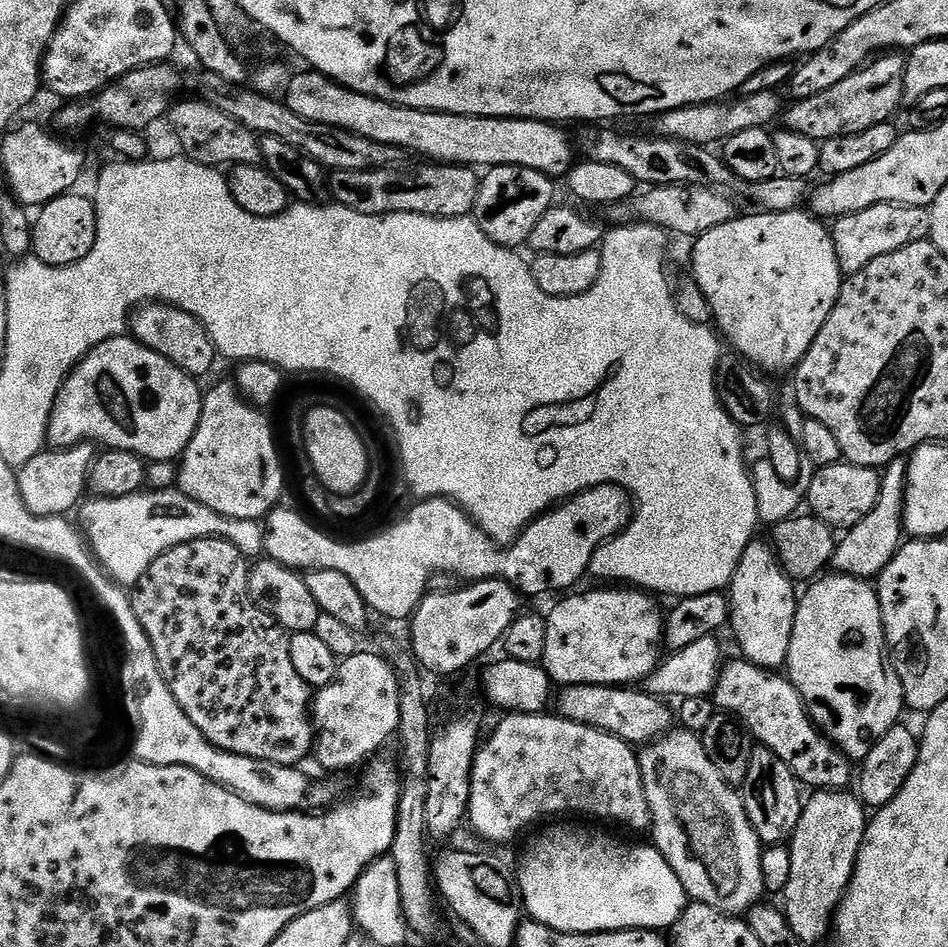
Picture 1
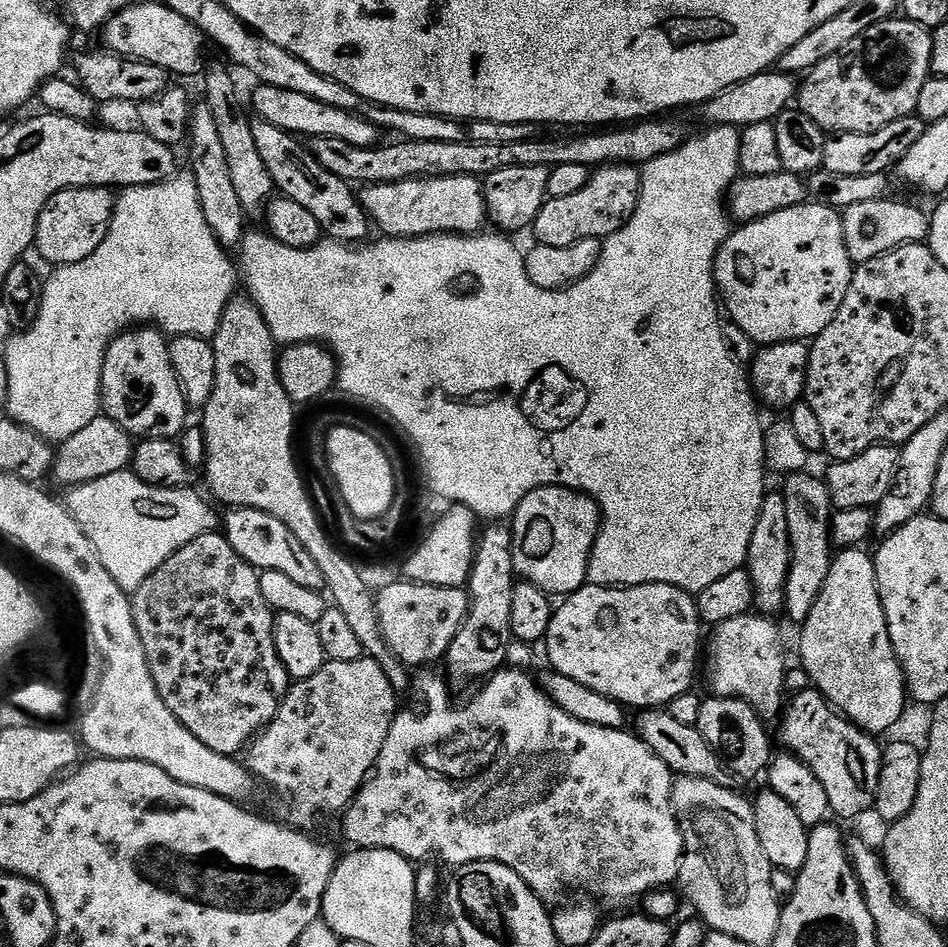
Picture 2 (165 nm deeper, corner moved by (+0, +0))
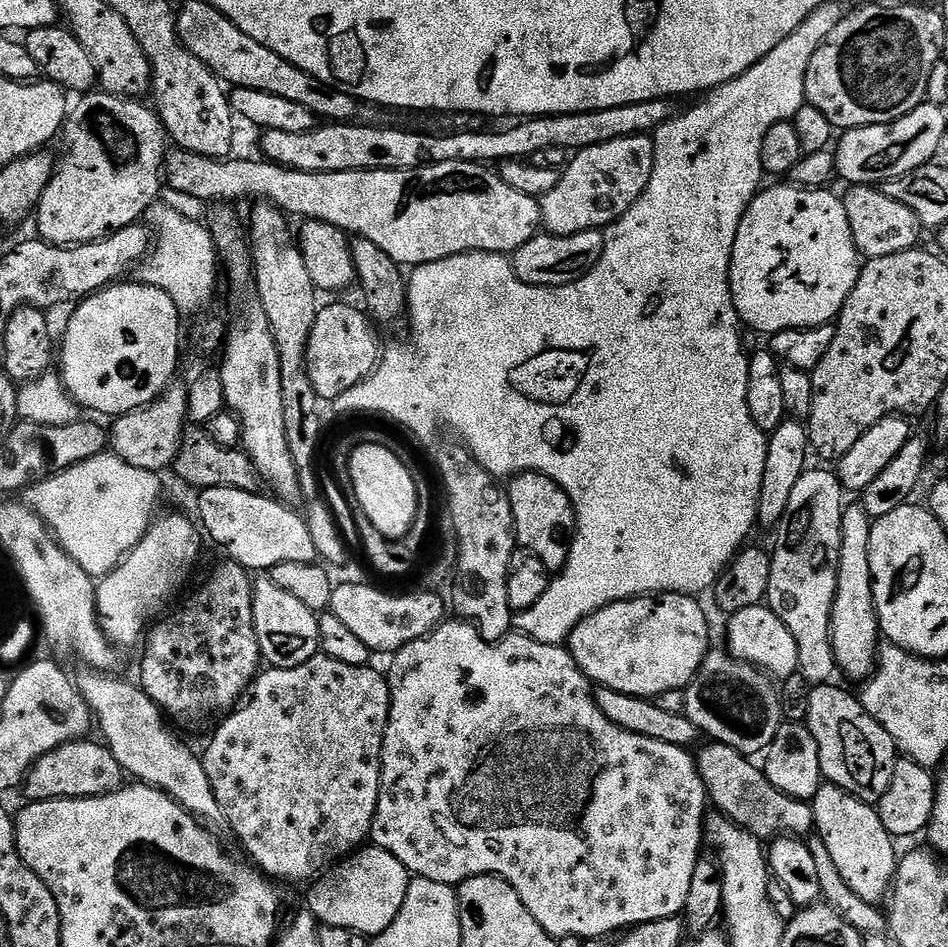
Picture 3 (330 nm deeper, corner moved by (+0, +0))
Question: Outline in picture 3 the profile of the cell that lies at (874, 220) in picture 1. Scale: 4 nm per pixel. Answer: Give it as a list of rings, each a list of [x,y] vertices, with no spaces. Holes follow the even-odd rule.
[[[858,184],[849,187],[847,191],[842,196],[844,209],[846,218],[850,218],[850,230],[861,257],[868,260],[886,258],[886,254],[905,252],[921,243],[920,219],[914,214],[914,210],[910,210],[910,206],[896,202],[879,187],[871,184]]]

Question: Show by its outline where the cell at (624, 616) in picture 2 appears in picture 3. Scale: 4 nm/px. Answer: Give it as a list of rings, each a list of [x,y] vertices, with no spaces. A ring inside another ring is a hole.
[[[662,592],[647,596],[635,596],[633,600],[619,600],[602,610],[598,610],[594,614],[590,614],[582,622],[578,622],[578,626],[572,631],[572,635],[566,641],[566,647],[572,653],[574,662],[578,662],[582,674],[587,680],[591,680],[593,685],[609,688],[610,690],[618,690],[622,694],[645,698],[661,696],[662,694],[666,694],[666,690],[687,689],[688,685],[699,676],[702,662],[708,657],[710,651],[710,645],[708,645],[708,616],[704,613],[703,606],[696,600],[699,599],[695,595],[686,592]]]

